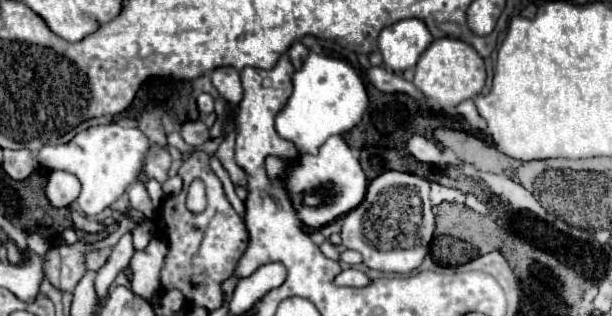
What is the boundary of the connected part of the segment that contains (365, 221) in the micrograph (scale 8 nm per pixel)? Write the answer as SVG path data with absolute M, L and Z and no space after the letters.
M396 170L380 174L370 182L364 202L340 218L342 244L358 250L372 270L396 274L416 270L428 256L434 234L434 210L428 192L430 182L420 176Z

